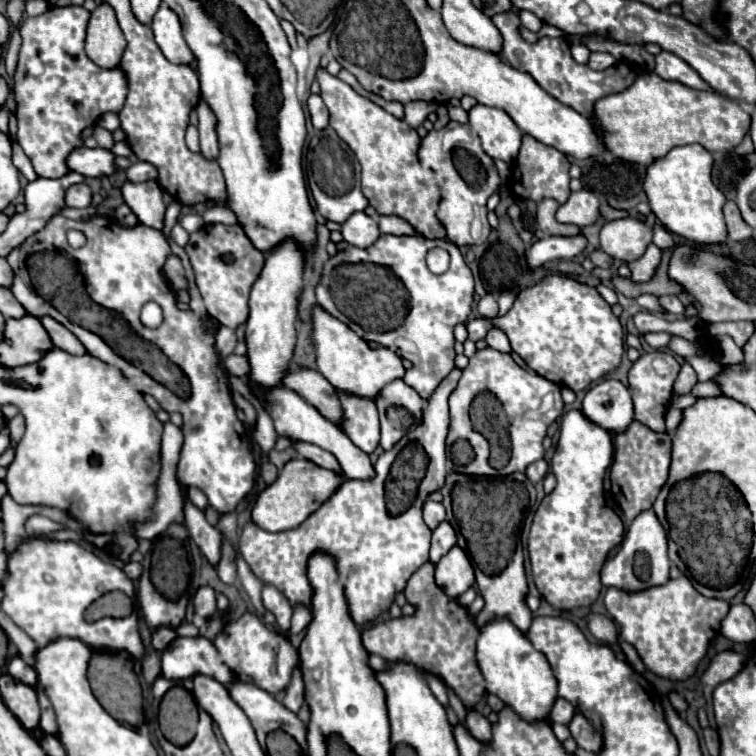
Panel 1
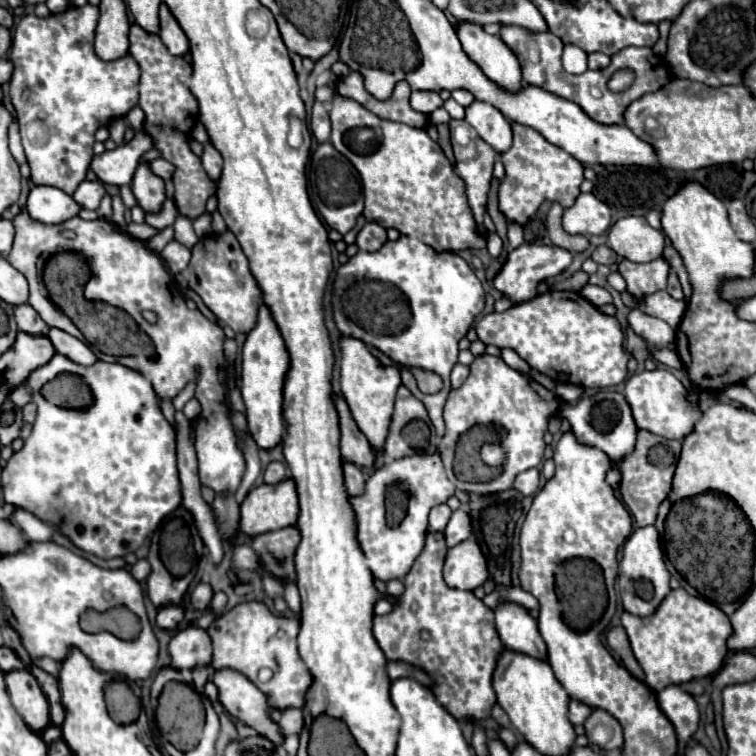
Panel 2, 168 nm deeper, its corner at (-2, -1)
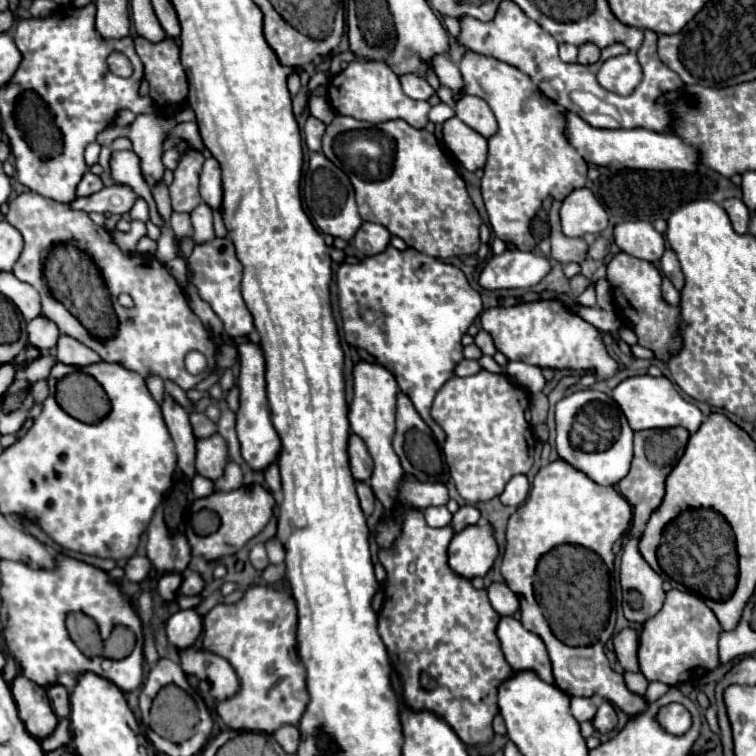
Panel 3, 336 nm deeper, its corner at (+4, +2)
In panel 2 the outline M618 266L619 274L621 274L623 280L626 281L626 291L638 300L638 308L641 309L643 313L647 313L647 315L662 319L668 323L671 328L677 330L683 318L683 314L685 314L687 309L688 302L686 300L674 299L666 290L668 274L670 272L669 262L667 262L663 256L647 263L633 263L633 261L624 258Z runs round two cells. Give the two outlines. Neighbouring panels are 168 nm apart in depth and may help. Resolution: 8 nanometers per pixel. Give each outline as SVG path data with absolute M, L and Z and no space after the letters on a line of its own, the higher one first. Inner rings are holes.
M663 256L647 263L633 263L623 259L618 272L626 281L626 291L641 300L657 291L666 290L670 265Z
M667 290L657 291L638 300L638 308L668 323L671 328L676 329L681 323L683 314L687 309L688 302L686 300L677 300L669 295Z

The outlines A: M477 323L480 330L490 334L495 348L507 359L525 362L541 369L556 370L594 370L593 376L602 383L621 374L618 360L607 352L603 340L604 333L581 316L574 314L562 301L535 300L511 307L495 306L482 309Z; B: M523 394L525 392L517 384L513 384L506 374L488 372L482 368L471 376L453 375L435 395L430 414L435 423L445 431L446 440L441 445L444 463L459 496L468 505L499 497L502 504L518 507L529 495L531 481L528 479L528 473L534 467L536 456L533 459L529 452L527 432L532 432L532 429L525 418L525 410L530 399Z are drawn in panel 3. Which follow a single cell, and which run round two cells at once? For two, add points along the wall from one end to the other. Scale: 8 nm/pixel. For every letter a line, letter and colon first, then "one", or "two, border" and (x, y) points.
A: one
B: two, border (527, 475), (524, 473), (515, 474), (505, 484), (499, 496)

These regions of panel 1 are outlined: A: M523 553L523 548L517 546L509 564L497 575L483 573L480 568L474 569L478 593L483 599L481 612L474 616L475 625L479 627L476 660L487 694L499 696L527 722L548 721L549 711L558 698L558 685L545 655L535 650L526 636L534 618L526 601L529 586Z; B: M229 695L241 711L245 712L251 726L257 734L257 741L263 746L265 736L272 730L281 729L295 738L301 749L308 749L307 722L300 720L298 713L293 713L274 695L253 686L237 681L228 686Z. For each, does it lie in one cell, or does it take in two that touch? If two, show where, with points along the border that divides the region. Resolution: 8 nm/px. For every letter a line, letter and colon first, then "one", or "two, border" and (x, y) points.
A: two, border (479, 627), (489, 619), (501, 616), (508, 617), (525, 633)
B: one

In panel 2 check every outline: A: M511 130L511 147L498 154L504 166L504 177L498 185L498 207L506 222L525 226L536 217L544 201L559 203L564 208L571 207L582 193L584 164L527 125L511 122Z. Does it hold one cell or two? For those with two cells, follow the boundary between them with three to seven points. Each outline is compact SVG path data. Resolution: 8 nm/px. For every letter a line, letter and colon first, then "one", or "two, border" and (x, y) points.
A: one

